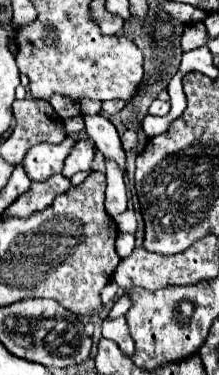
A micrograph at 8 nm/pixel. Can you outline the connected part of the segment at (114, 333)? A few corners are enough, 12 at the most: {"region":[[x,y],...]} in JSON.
{"region":[[124,316],[106,318],[102,336],[114,340],[124,354],[132,356],[130,338]]}

